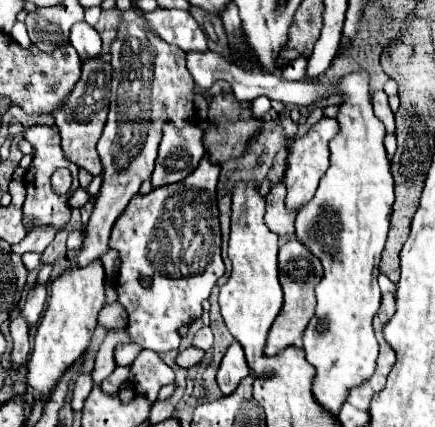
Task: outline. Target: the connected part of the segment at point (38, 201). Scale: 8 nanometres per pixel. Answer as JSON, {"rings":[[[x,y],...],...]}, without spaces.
{"rings":[[[42,124],[40,126],[30,126],[30,130],[24,132],[24,138],[34,146],[32,164],[30,164],[30,168],[26,170],[26,176],[24,176],[24,184],[28,188],[28,196],[26,196],[26,202],[24,202],[24,226],[28,230],[40,228],[40,226],[54,226],[56,230],[62,230],[68,224],[68,220],[70,220],[68,198],[66,196],[58,196],[52,190],[50,176],[58,168],[68,168],[72,172],[72,188],[78,188],[78,166],[72,164],[64,156],[62,146],[60,146],[60,134],[52,126],[42,126]]]}

